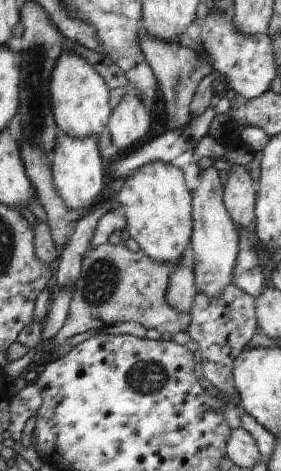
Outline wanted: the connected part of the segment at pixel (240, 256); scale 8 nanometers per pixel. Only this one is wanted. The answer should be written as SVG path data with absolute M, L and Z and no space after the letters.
M251 248L238 251L235 267L231 271L231 284L257 299L265 289L262 267L257 253Z

